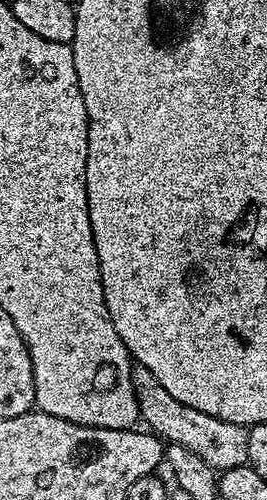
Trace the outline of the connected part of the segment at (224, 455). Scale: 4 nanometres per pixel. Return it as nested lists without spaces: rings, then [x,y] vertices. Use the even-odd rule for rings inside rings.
[[[132,366],[131,380],[140,420],[144,424],[147,422],[145,427],[150,434],[162,437],[167,443],[185,445],[185,449],[197,453],[197,457],[201,457],[201,461],[205,461],[205,465],[209,465],[217,473],[242,467],[247,463],[249,437],[248,428],[244,424],[221,421],[217,417],[209,417],[209,413],[201,413],[201,409],[181,405],[181,401],[174,399],[170,393],[165,393],[165,385],[161,385],[161,381],[157,381],[157,377],[153,377],[153,373],[149,373],[149,369],[144,367]]]

